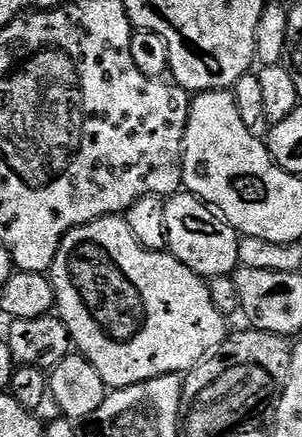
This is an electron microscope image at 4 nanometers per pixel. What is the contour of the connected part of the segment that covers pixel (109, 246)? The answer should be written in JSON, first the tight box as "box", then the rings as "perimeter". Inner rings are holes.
{"box":[50,215,230,390],"perimeter":[[[120,215],[99,217],[90,223],[71,229],[62,239],[60,250],[56,253],[50,270],[50,280],[52,290],[56,293],[55,312],[72,336],[73,346],[78,350],[79,356],[86,358],[94,367],[94,371],[98,371],[98,375],[102,375],[104,384],[109,390],[125,389],[167,373],[187,374],[209,355],[215,354],[230,333],[230,328],[228,329],[227,323],[224,322],[227,321],[225,314],[220,313],[218,307],[214,307],[214,299],[210,299],[208,281],[194,271],[190,271],[190,267],[183,265],[177,257],[172,256],[171,252],[142,247],[142,243],[138,243],[138,239],[134,239],[134,231],[130,231],[127,220]]]}

